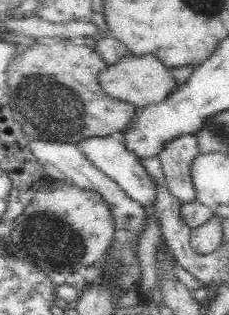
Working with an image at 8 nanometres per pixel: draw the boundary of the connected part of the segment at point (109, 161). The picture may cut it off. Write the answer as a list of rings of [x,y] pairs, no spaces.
[[[115,135],[86,137],[77,146],[91,164],[113,179],[129,197],[133,198],[133,201],[140,203],[143,207],[154,205],[156,187],[153,178],[147,174],[147,168],[141,165],[139,158],[132,151],[127,150],[123,142],[119,142]]]

